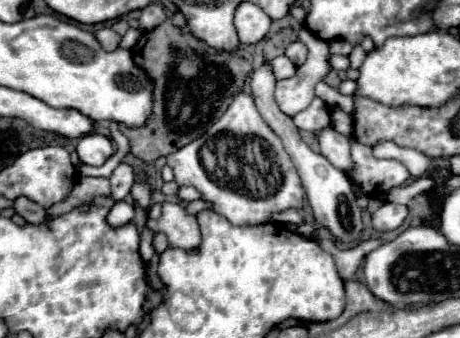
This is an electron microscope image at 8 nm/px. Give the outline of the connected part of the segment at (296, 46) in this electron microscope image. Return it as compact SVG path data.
M294 41L286 47L286 57L290 57L294 61L294 65L302 65L306 61L306 53L308 53L308 49L300 41Z

